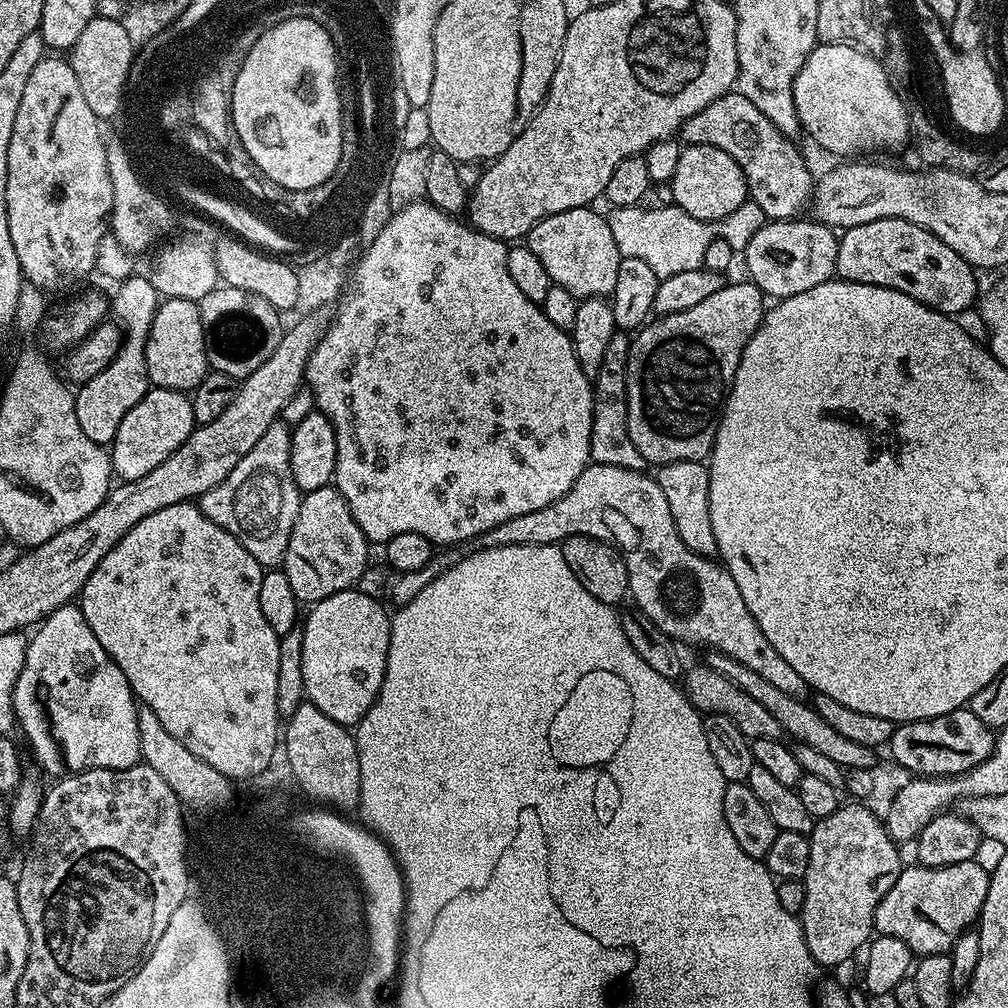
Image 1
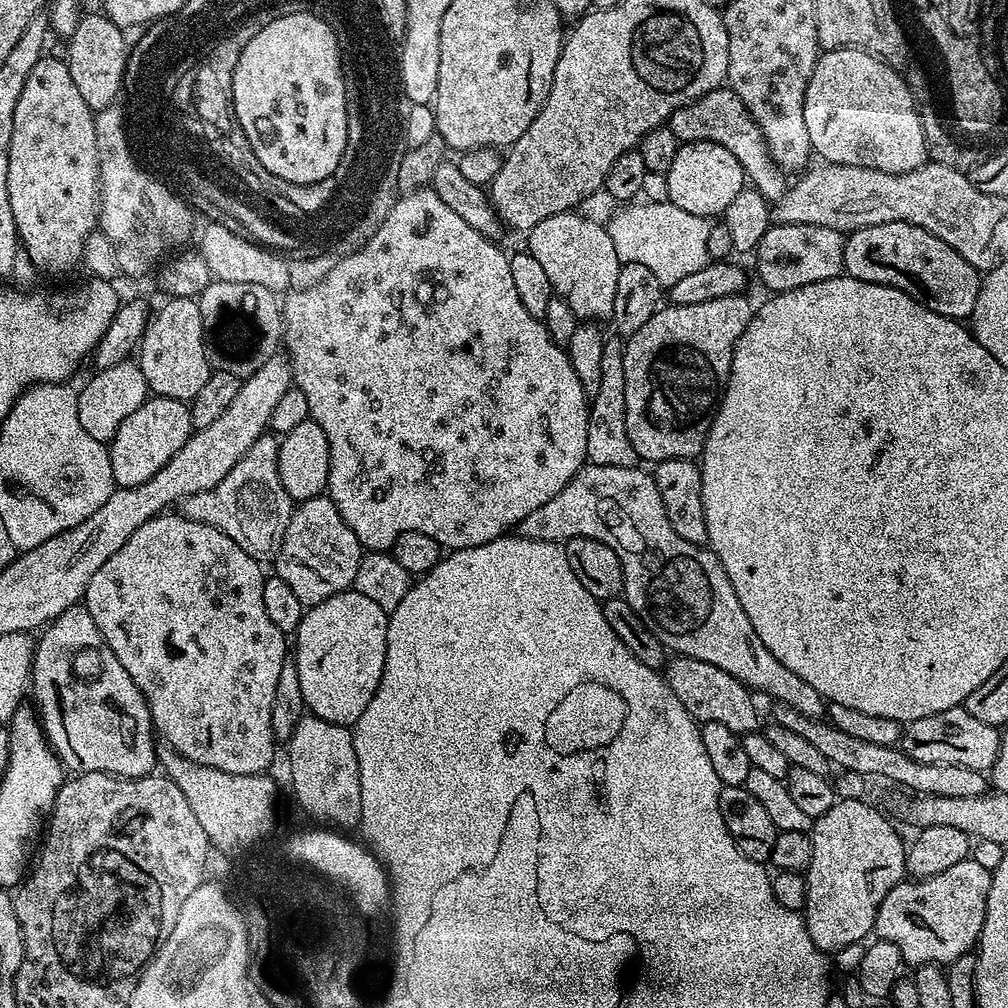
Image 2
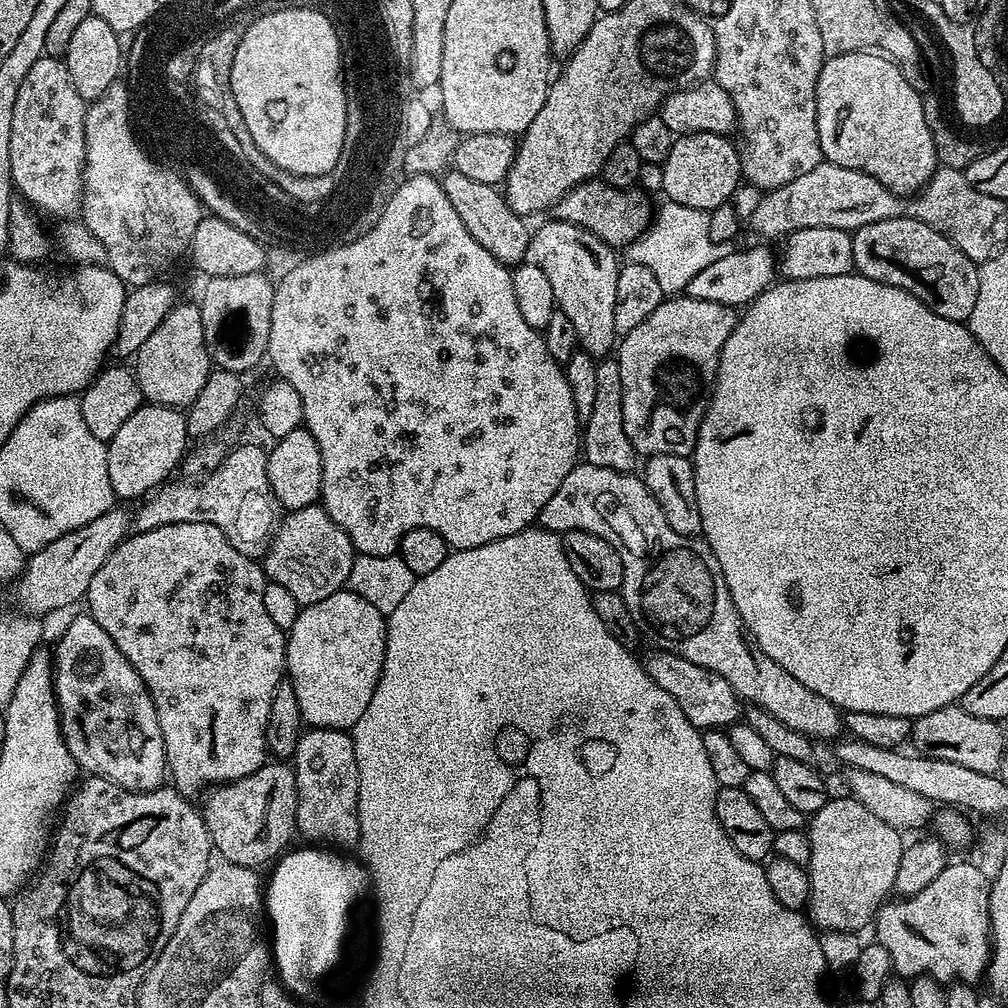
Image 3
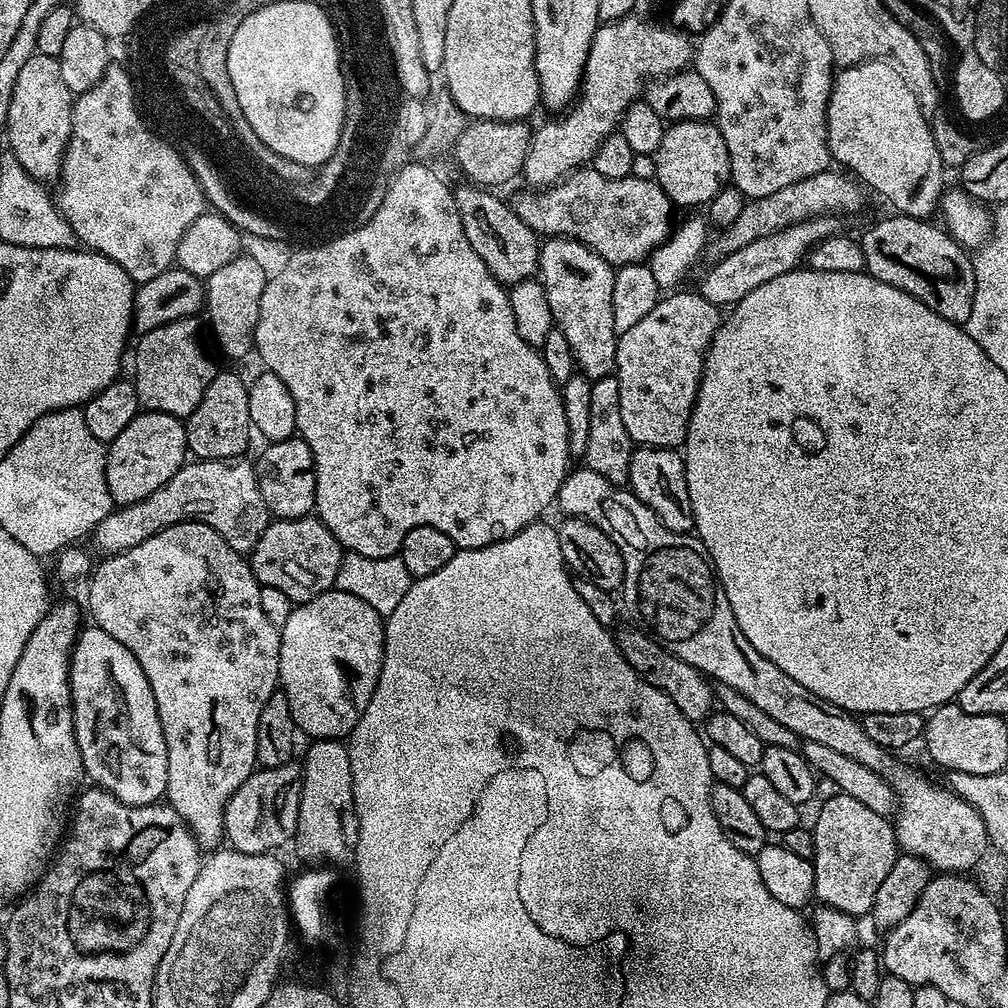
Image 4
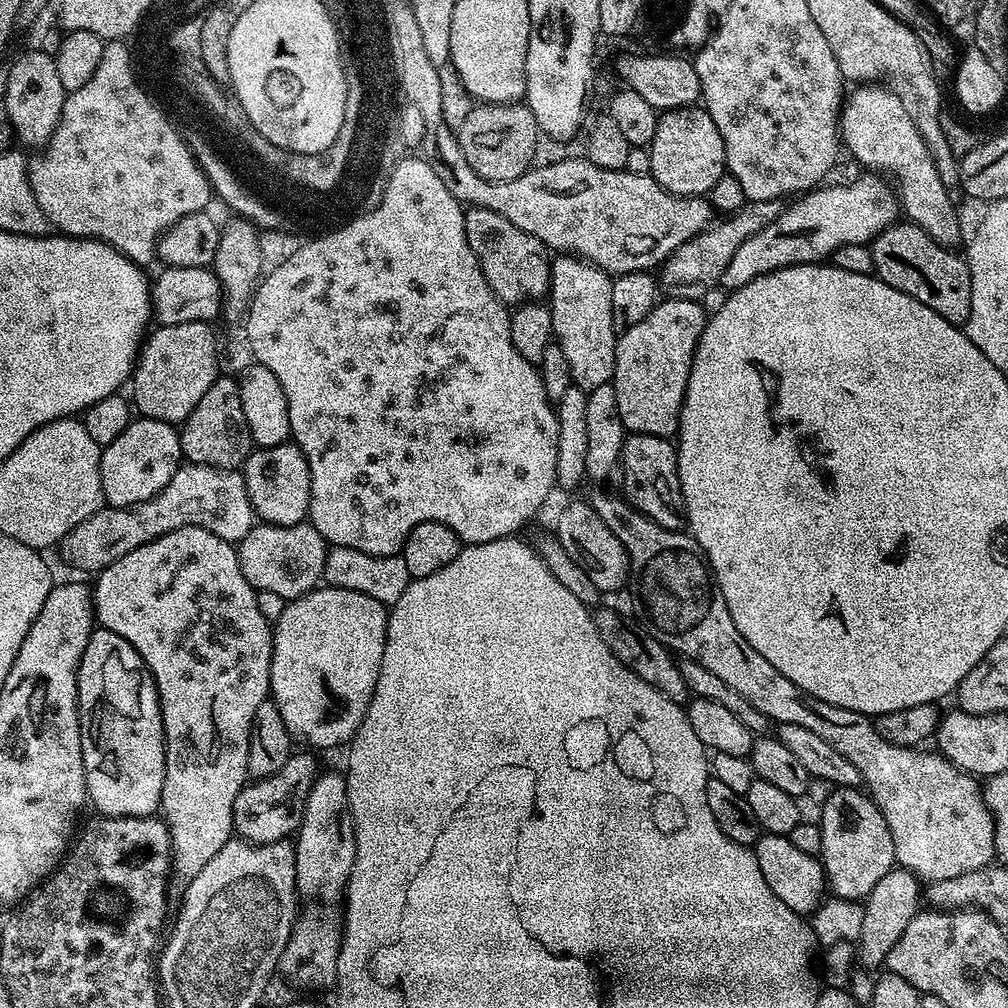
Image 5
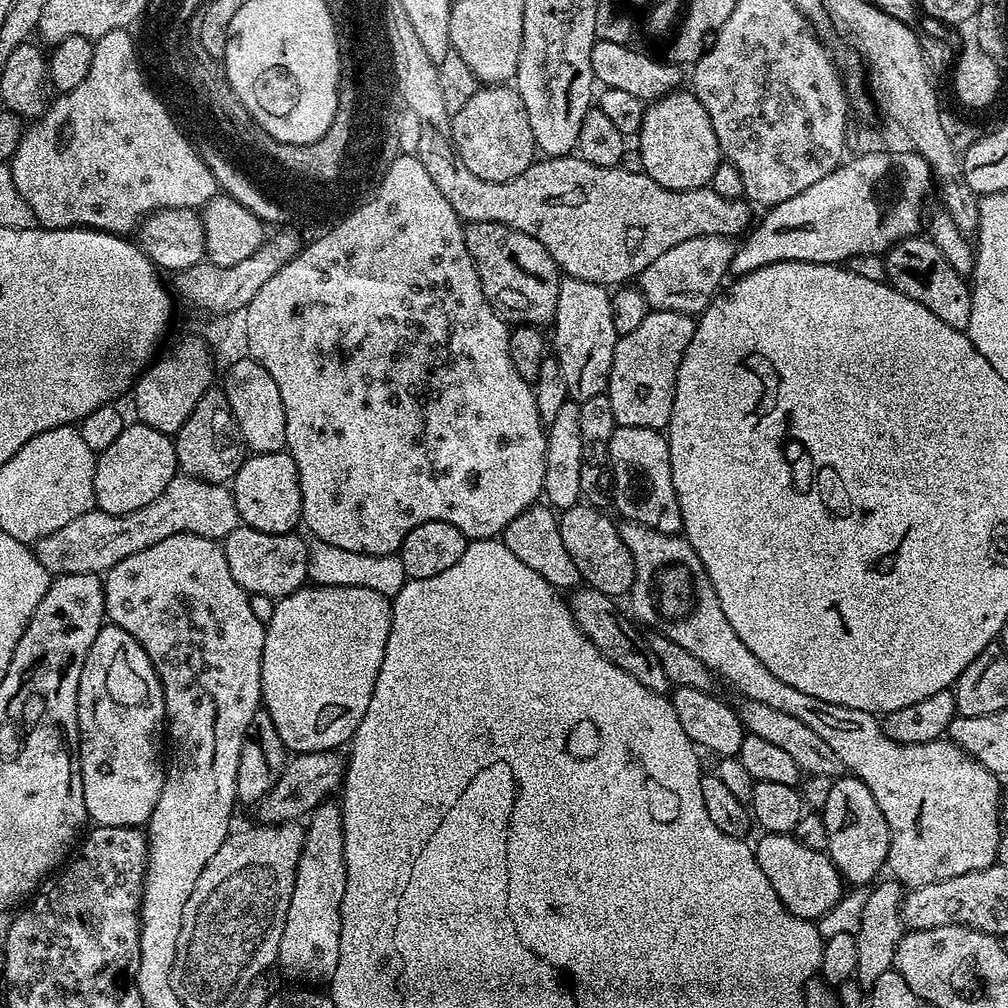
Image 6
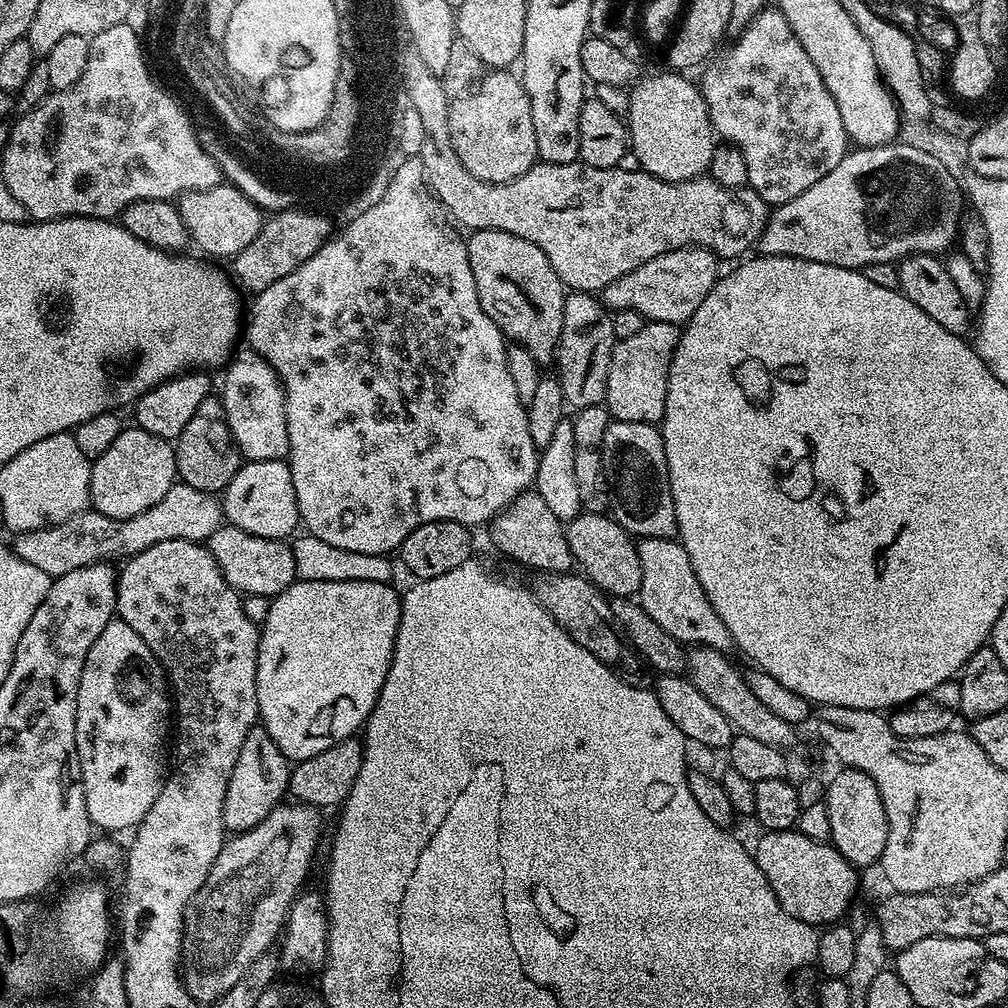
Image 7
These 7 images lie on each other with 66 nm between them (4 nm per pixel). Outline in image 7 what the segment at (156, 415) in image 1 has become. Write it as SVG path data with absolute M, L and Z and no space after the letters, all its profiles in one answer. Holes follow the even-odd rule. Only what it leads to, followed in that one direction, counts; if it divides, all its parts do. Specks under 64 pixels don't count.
M135 426L125 427L106 454L92 460L91 507L98 514L106 514L106 518L134 518L134 514L142 514L150 510L150 506L162 502L166 490L177 480L175 447L163 436L146 434L146 430Z

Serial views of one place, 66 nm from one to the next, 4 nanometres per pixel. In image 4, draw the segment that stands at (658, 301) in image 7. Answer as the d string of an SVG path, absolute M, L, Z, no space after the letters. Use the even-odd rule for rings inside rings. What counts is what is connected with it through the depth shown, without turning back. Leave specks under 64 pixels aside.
M835 170L819 172L810 178L802 178L802 182L785 186L774 194L766 194L766 198L748 200L736 221L717 235L720 237L716 240L715 255L729 256L734 250L742 250L742 246L750 242L758 242L758 238L766 238L766 234L786 230L786 226L794 226L815 216L836 216L841 214L840 212L858 211L864 204L865 189L859 180L843 171L840 172Z

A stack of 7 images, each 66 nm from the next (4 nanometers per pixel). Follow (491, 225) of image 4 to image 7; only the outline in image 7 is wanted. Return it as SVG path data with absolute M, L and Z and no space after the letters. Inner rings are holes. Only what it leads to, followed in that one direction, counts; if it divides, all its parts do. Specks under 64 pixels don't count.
M475 230L469 236L472 237L467 237L466 243L470 270L474 274L474 286L478 290L478 302L482 302L482 310L490 314L505 341L525 348L541 366L551 365L556 348L560 345L566 289L558 274L554 274L550 258L546 258L546 254L542 254L542 250L534 246L534 242L518 238L518 234L506 234L506 230Z

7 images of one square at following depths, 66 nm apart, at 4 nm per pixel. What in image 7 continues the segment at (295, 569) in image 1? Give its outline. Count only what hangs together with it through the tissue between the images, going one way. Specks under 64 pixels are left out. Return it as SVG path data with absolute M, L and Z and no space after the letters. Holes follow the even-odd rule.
M227 522L221 524L206 546L210 554L214 554L214 562L218 562L218 570L226 578L226 582L235 592L244 596L277 596L282 590L296 583L294 554L285 541L274 538L258 538L254 534L246 534L246 530L238 530Z

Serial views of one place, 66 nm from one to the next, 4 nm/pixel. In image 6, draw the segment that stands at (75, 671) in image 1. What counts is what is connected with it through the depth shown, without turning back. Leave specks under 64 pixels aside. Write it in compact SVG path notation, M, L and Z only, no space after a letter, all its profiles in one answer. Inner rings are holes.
M108 622L100 629L98 638L94 638L94 646L86 654L86 662L82 666L82 678L78 682L78 726L80 727L80 769L82 770L82 786L86 798L86 810L88 819L93 825L102 828L134 828L147 825L150 814L158 802L158 794L162 794L164 777L166 775L166 760L160 755L164 752L164 740L166 744L166 717L164 715L164 691L160 685L160 675L154 670L146 650L138 646L126 630L118 625Z

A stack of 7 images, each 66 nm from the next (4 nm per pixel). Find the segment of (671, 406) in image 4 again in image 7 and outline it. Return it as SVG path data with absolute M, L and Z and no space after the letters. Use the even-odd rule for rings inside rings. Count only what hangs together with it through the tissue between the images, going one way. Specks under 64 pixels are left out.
M649 320L630 338L617 340L610 358L604 404L612 420L659 425L666 410L670 362L680 341L681 329L670 322Z

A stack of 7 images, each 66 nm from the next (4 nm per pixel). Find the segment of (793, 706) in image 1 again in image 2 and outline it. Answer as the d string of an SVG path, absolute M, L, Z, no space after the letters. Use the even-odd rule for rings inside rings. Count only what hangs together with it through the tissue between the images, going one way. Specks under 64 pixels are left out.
M776 704L774 710L775 723L808 739L832 763L833 769L862 774L869 778L881 776L884 780L893 780L894 783L909 788L912 794L922 796L983 796L989 791L989 777L978 770L970 770L966 766L914 762L914 758L900 751L899 747L874 746L874 742L862 742L859 738L853 738L838 730L838 726L834 726L827 719L803 716L784 704Z

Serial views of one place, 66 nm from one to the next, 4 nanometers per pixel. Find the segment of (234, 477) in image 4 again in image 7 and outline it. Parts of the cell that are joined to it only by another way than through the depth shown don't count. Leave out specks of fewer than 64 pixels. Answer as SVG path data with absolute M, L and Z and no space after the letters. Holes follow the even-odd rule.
M175 483L170 490L166 490L166 498L150 510L142 514L134 514L134 518L106 518L106 514L98 514L94 510L85 510L66 518L66 522L55 524L42 530L30 530L29 532L19 533L15 537L14 547L18 558L22 562L30 562L30 566L38 566L42 574L53 578L62 574L70 574L70 570L78 570L82 566L91 564L102 564L105 562L115 561L115 556L127 558L136 556L142 550L154 546L158 542L167 540L194 540L197 542L206 542L218 530L221 524L225 523L223 503L213 493L194 490L194 486L186 486L182 483Z

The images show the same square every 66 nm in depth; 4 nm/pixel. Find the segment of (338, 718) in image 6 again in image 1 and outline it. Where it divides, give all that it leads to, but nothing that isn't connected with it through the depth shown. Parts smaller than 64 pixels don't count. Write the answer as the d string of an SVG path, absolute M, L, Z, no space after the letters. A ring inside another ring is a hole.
M349 590L347 592L339 592L338 594L330 594L330 598L322 598L317 604L311 605L307 609L306 615L302 620L302 682L304 683L304 694L307 703L318 706L318 710L322 710L322 714L326 714L326 718L334 718L334 722L345 726L355 726L366 714L366 710L370 710L370 706L376 700L376 695L380 693L382 686L382 678L386 670L386 658L388 657L388 647L390 646L390 630L392 629L392 621L389 613L384 613L384 608L380 605L381 601L374 596L368 596L361 590Z

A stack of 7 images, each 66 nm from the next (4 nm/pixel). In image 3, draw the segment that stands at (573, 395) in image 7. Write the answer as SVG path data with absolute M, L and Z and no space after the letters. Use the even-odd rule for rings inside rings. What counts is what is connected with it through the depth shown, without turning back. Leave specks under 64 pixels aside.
M549 218L540 229L531 233L528 242L527 255L531 263L537 264L550 278L550 286L554 290L556 307L566 318L570 318L574 326L577 345L583 351L597 358L604 358L613 351L618 337L614 330L614 294L618 294L618 274L622 267L621 261L616 261L617 253L606 242L602 242L590 230L565 220Z

